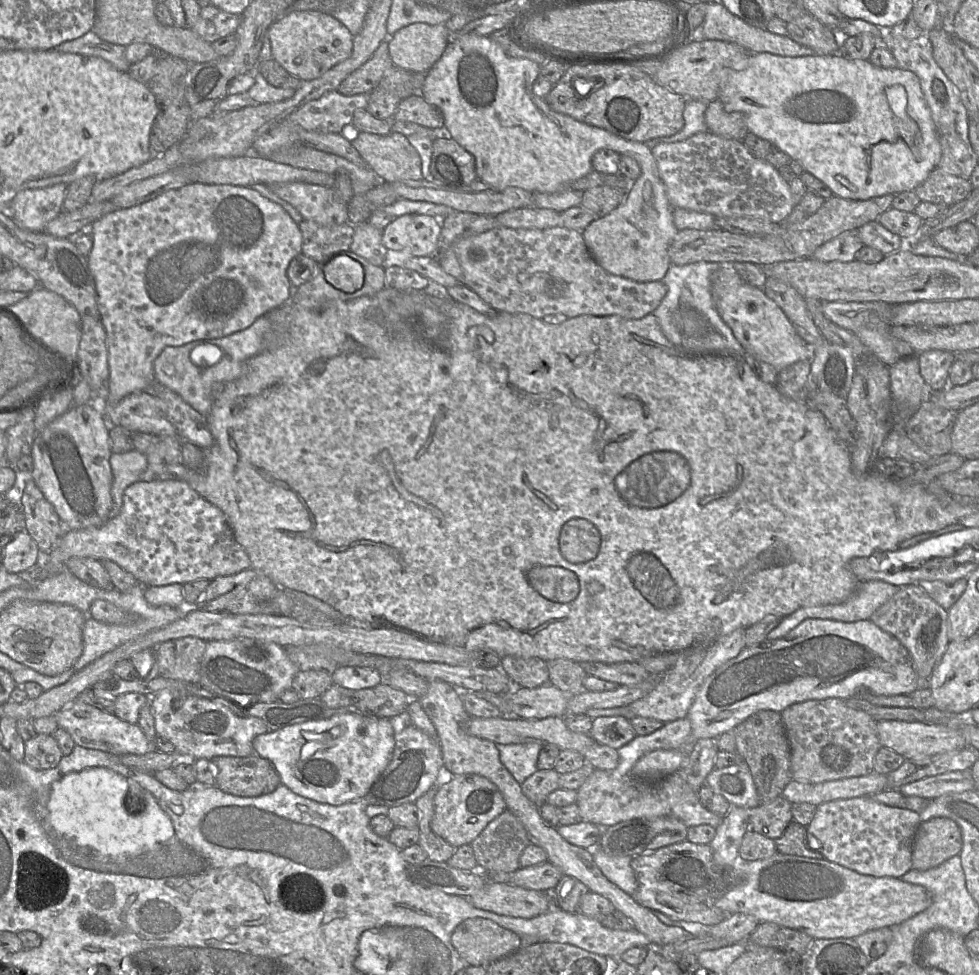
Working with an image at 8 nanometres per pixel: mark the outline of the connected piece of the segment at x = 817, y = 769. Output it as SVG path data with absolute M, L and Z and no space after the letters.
M840 698L808 700L792 704L781 713L791 753L791 778L804 783L821 783L868 775L873 771L874 758L882 747L877 721L864 711L851 708Z

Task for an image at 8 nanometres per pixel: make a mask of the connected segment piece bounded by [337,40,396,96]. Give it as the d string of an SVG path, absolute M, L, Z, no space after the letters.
M389 40L383 41L372 57L349 74L339 85L337 91L345 96L369 93L396 67L389 54Z

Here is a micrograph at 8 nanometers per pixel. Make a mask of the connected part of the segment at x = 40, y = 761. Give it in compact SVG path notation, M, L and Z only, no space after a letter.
M37 734L25 742L24 762L33 769L54 768L63 756L58 742L51 734Z

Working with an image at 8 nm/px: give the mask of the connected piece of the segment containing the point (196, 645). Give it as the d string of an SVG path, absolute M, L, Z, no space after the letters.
M192 636L159 644L154 649L159 676L198 685L205 649L206 641Z

